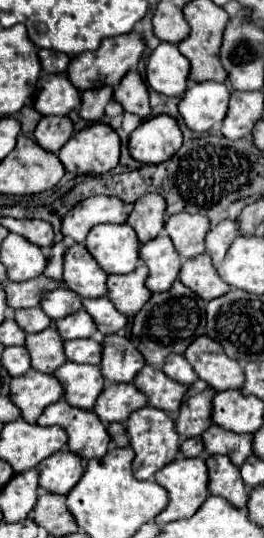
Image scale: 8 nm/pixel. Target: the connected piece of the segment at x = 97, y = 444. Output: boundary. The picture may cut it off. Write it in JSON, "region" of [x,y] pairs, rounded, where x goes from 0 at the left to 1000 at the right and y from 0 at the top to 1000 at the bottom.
{"region":[[[220,743],[174,755],[136,788],[227,792],[258,810],[250,833],[295,844],[311,855],[371,851],[409,840],[417,810],[402,803],[402,792],[341,762],[303,762],[250,751],[242,743]]]}

